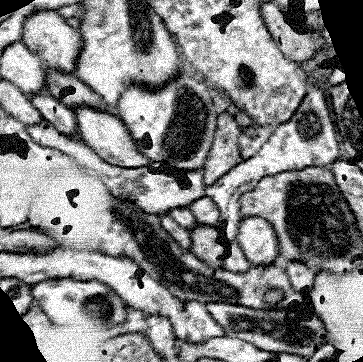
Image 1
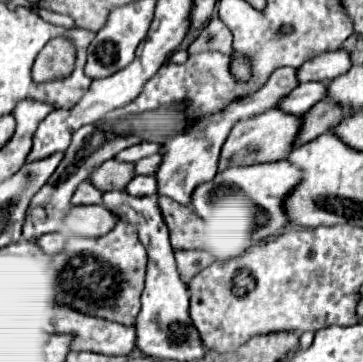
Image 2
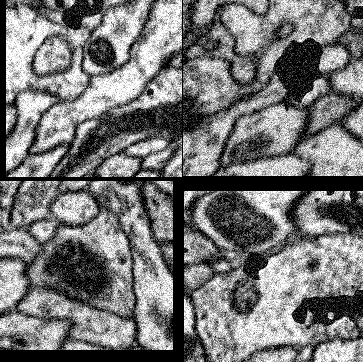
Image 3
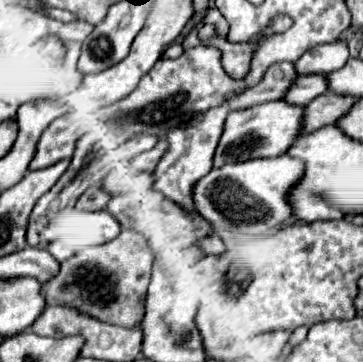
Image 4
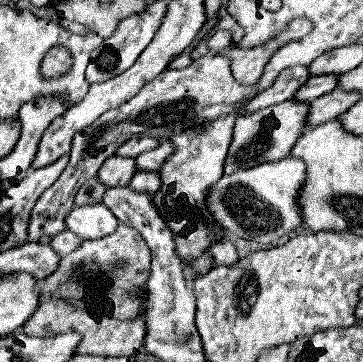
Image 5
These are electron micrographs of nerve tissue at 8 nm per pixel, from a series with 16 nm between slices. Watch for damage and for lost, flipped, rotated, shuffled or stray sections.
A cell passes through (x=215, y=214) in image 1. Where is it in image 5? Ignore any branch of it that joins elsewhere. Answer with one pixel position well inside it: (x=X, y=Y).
(x=147, y=183)

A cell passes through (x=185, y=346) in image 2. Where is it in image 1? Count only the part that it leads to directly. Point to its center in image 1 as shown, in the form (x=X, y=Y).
(x=311, y=138)

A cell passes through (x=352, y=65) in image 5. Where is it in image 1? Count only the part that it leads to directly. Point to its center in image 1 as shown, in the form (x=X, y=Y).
(x=14, y=101)

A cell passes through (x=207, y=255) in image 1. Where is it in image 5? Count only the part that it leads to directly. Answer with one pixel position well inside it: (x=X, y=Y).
(x=115, y=171)

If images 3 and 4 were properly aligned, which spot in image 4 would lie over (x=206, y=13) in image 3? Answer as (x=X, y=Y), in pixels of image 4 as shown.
(x=203, y=0)

